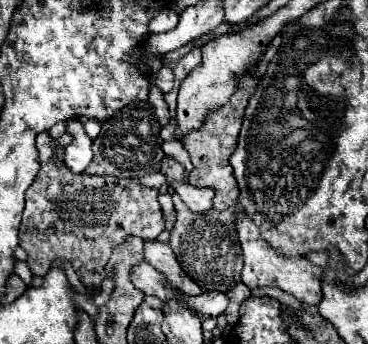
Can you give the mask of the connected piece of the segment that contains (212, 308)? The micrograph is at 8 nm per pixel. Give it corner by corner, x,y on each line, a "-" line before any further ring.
203,292
201,296
189,298
189,308
201,318
219,316
221,312
225,312
227,304
229,304
229,298
223,292

